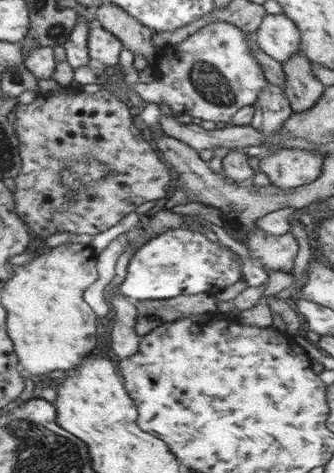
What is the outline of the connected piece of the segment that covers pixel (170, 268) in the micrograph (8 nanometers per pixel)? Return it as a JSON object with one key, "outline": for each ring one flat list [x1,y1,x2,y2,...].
{"outline":[[179,228,167,230,136,250,119,289,132,301,163,300,222,290,242,279,243,273,233,253,223,243,213,243,201,233]]}

